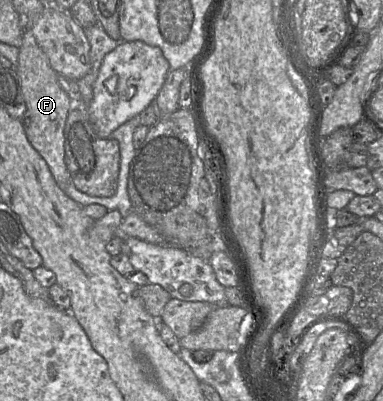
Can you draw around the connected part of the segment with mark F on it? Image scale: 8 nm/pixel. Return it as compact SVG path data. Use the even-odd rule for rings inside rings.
M25 29L25 41L20 47L16 71L22 84L26 111L22 118L25 134L30 144L47 163L56 183L62 190L72 183L65 164L64 128L71 109L68 94L58 83L58 74L51 67L46 54Z

